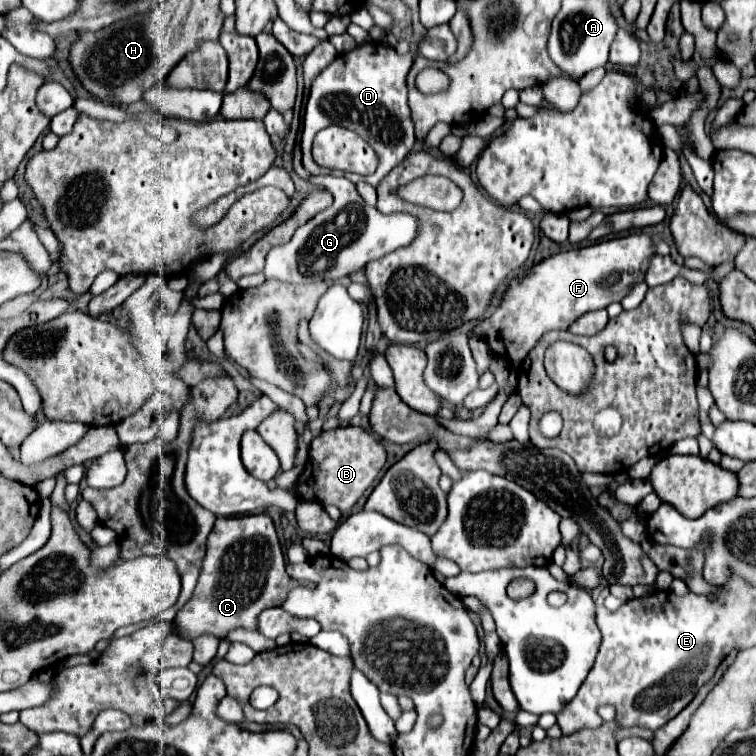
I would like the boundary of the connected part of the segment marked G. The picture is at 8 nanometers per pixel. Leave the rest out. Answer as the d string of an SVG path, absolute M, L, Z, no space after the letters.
M312 176L309 181L332 192L334 204L322 214L314 216L306 226L298 228L290 242L274 246L266 254L264 276L266 280L278 280L288 284L312 284L318 280L338 280L360 268L370 260L384 256L396 248L412 244L418 232L418 218L408 212L380 214L368 206L358 194L356 186L346 178L336 176Z

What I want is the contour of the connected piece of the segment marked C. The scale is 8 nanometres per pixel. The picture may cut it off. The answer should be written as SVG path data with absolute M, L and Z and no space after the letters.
M266 512L236 516L236 518L218 518L214 524L214 530L208 536L208 548L206 548L206 556L202 562L202 572L200 572L200 580L196 584L194 596L178 612L174 622L178 624L180 620L180 628L182 632L186 632L186 636L214 634L218 638L224 638L226 632L234 628L254 630L258 612L280 606L288 590L290 590L290 576L286 574L284 554L282 554L282 546L280 546L272 518Z

